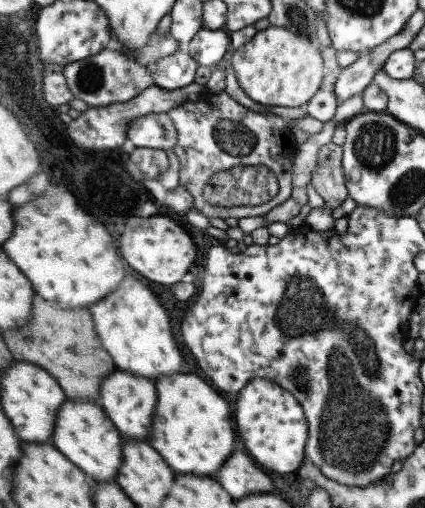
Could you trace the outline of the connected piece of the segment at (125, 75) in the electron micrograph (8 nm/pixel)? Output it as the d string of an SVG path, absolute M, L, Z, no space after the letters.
M104 49L97 55L64 66L63 74L75 99L81 99L93 108L131 101L149 86L155 85L152 67L145 67L120 50Z

